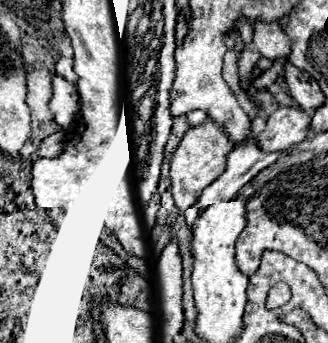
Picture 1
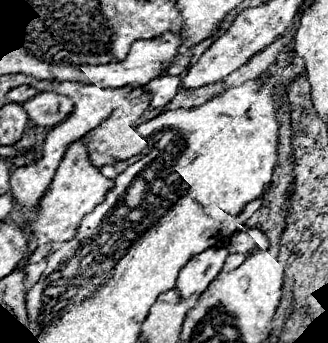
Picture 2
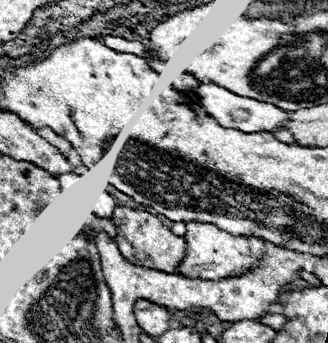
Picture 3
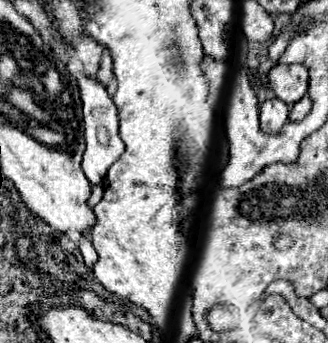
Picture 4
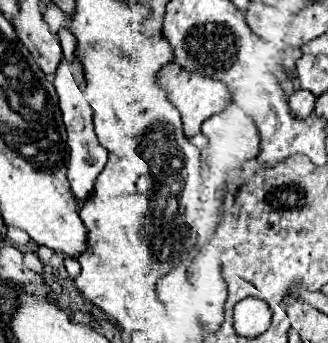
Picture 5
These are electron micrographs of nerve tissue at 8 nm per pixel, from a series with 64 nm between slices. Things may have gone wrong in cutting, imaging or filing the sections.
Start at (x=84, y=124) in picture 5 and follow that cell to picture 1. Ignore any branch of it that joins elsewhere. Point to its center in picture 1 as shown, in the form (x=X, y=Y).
(x=64, y=106)

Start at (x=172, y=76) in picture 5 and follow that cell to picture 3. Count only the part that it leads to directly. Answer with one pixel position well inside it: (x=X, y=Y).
(x=211, y=254)

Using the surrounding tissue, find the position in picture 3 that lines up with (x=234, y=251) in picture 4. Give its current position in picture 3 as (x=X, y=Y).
(x=15, y=216)

